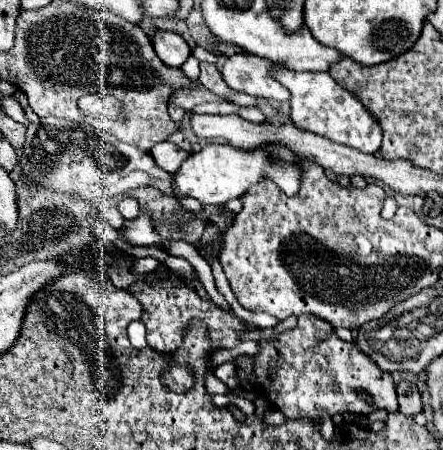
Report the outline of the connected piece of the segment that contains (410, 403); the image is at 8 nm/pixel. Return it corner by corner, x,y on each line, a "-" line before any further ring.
416,389
416,397
404,397
404,409
400,409
402,415
414,417
416,413
420,413
420,393

